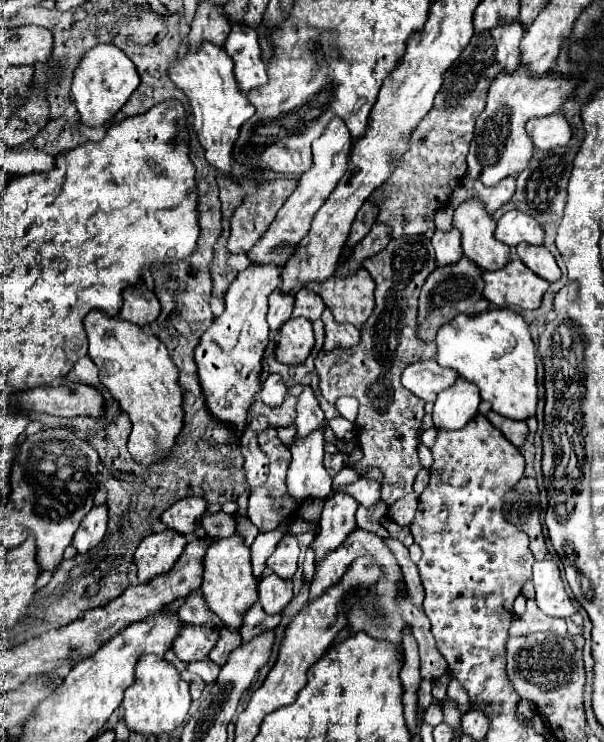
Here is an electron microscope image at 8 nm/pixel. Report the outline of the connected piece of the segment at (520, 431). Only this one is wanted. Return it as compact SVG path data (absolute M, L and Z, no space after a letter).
M487 411L485 417L489 419L489 423L493 427L497 427L515 447L521 447L521 443L525 441L527 437L527 425L525 421L515 421L515 419L507 419L507 417L501 417L501 415L495 415L493 411Z

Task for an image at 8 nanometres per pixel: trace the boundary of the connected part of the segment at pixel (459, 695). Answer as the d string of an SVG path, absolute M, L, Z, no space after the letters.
M447 669L447 673L445 673L451 682L447 689L447 696L453 701L457 701L459 708L461 709L461 716L465 715L470 710L469 696L467 691L461 687L460 683L455 679L454 675L451 675L451 671Z

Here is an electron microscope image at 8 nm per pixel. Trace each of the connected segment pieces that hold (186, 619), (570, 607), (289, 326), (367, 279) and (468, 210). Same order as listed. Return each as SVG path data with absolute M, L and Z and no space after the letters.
M191 593L177 613L179 619L185 623L185 629L173 643L175 655L185 663L203 661L215 647L223 623L217 619L215 613L209 611L201 593Z
M535 561L533 583L537 593L537 605L551 617L571 617L577 607L571 603L559 567L555 561Z
M289 319L279 329L279 341L275 347L277 361L285 363L287 367L303 365L305 359L311 355L315 341L313 341L313 327L309 319Z
M359 269L345 279L333 275L323 283L309 283L307 289L315 291L325 301L337 323L351 323L363 329L375 311L375 283L367 269Z
M471 199L455 209L453 225L461 231L465 257L487 271L497 271L511 261L511 249L495 239L495 221L487 215L479 199Z

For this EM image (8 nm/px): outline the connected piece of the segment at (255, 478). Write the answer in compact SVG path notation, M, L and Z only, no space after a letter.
M257 415L251 419L247 431L241 437L241 451L245 455L245 473L247 473L247 483L251 487L259 487L267 479L269 471L269 459L263 455L263 449L257 443L259 431L265 431L267 419Z

